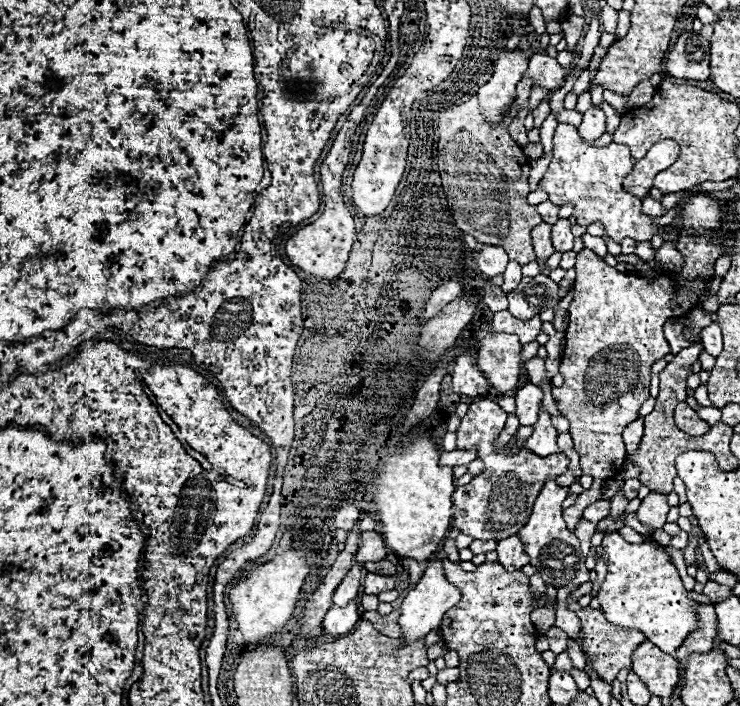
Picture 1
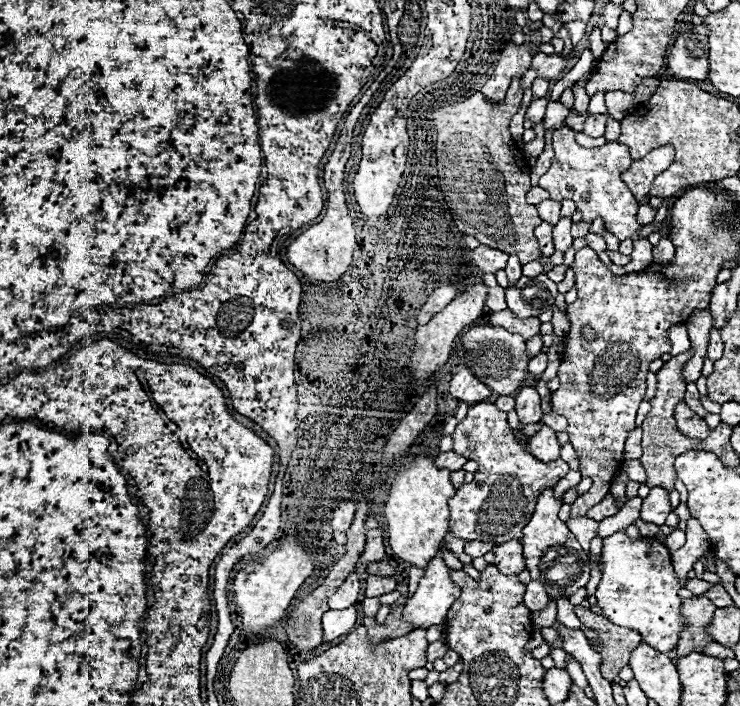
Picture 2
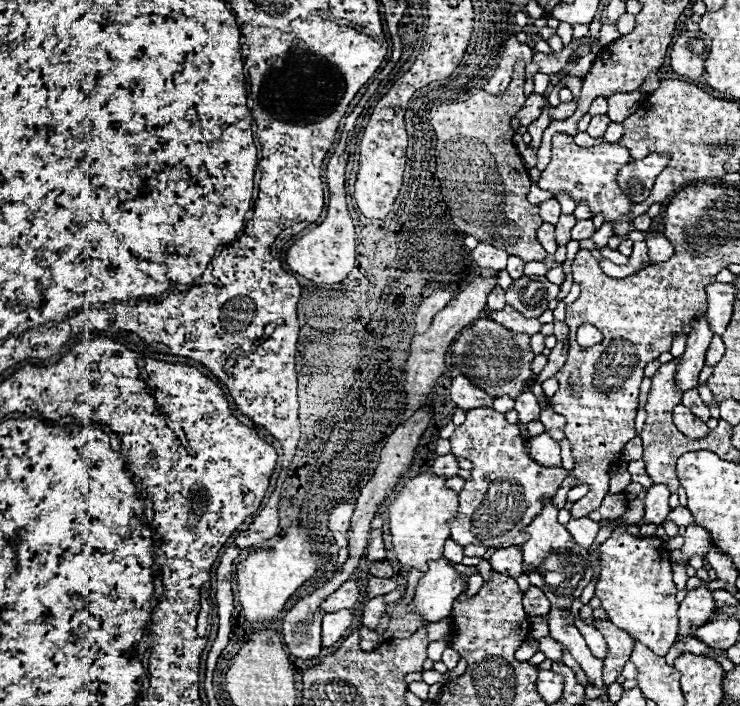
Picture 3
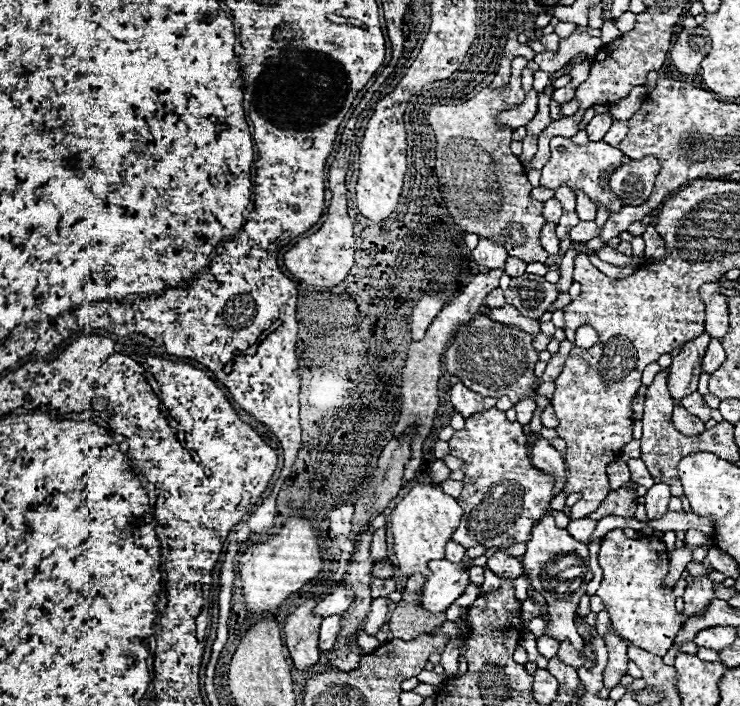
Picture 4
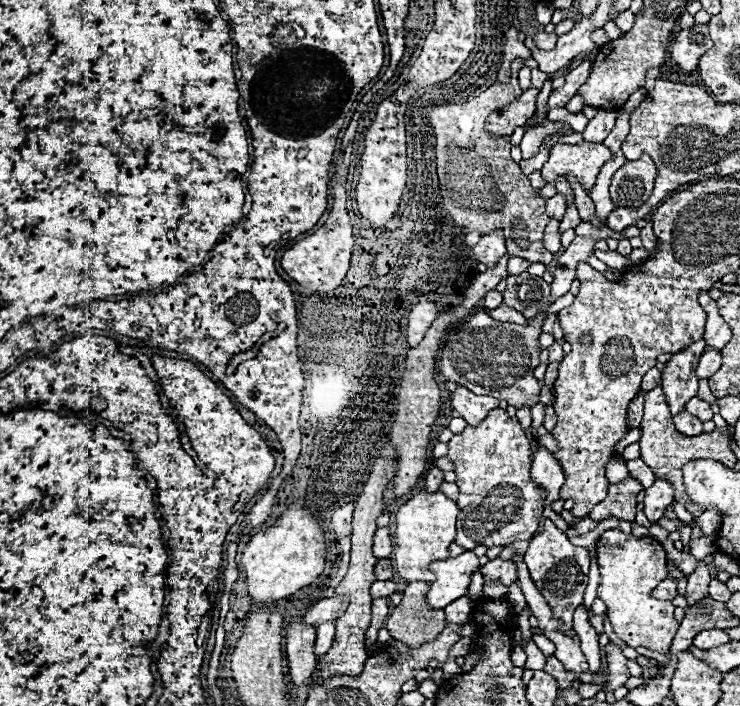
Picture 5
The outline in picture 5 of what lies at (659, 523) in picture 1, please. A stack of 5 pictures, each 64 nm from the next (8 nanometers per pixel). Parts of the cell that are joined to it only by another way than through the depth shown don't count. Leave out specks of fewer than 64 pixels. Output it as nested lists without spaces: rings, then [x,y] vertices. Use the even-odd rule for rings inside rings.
[[[656,478],[656,482],[646,488],[644,496],[644,514],[648,516],[650,522],[656,522],[664,516],[664,510],[674,502],[674,488],[670,482]]]

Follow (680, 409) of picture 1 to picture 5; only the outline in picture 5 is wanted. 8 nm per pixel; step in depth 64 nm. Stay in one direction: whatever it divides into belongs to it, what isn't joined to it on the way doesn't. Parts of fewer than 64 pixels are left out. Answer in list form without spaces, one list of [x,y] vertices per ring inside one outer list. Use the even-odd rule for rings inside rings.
[[[680,412],[678,416],[674,416],[674,424],[676,424],[676,430],[686,434],[686,436],[698,436],[702,434],[702,422],[698,418],[694,418],[692,414],[686,414],[686,412]]]

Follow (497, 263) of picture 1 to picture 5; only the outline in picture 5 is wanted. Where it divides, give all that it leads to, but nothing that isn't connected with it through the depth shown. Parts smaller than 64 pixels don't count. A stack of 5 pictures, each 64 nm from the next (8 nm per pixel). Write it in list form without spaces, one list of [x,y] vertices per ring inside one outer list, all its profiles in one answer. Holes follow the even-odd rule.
[[[494,230],[490,234],[482,234],[480,242],[472,248],[472,252],[478,262],[482,262],[486,266],[494,266],[498,262],[498,258],[502,258],[506,254],[506,244],[504,244],[502,232]]]

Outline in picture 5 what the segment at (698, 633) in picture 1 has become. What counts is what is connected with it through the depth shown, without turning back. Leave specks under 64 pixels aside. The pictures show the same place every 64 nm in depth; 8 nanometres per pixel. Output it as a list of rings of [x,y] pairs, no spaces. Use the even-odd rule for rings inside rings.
[[[698,560],[696,570],[688,576],[688,588],[686,588],[686,602],[692,606],[694,602],[702,600],[708,596],[708,582],[710,582],[710,572],[704,560]]]

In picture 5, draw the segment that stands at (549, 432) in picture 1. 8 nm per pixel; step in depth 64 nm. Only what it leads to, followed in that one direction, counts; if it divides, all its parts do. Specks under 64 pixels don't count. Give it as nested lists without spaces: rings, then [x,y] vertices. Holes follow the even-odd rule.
[[[538,446],[538,450],[534,452],[530,474],[534,478],[534,484],[538,484],[538,486],[542,486],[542,490],[546,490],[546,506],[550,506],[554,500],[558,500],[558,490],[562,488],[564,472],[552,452]]]

